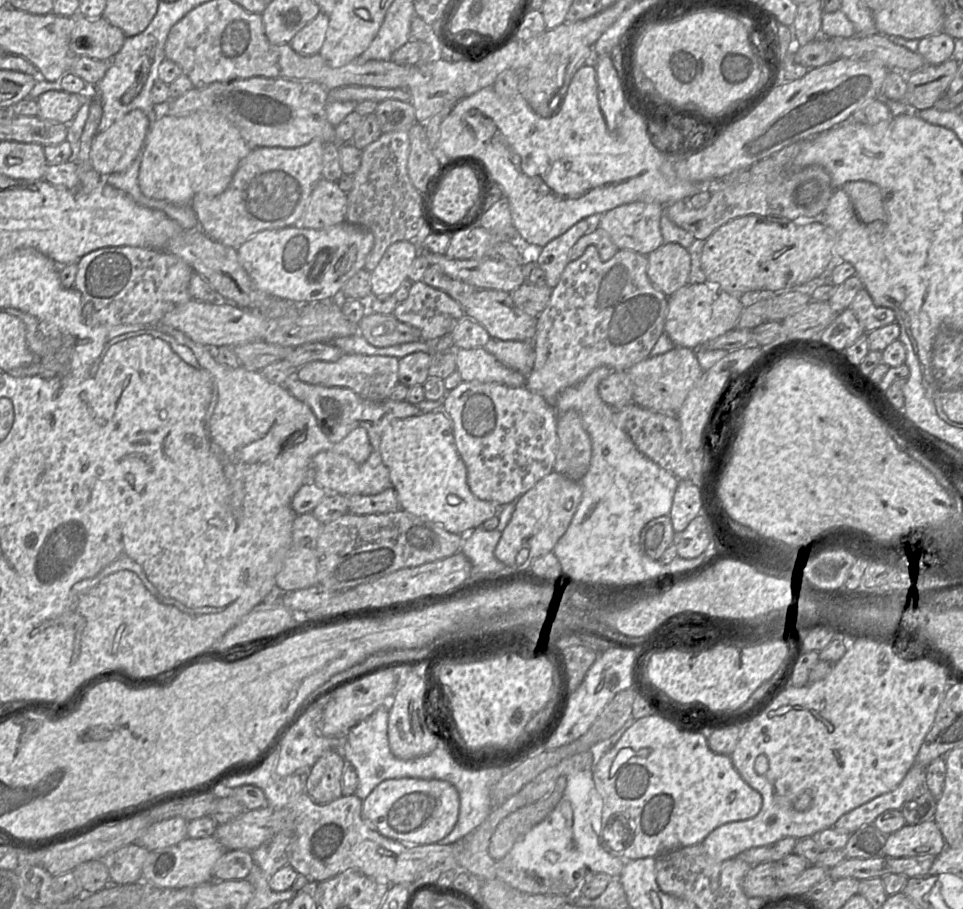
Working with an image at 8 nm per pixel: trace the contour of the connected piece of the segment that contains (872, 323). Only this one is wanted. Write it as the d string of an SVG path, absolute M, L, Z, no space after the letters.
M864 288L858 291L850 307L866 333L896 321L895 312L887 307L875 305Z

